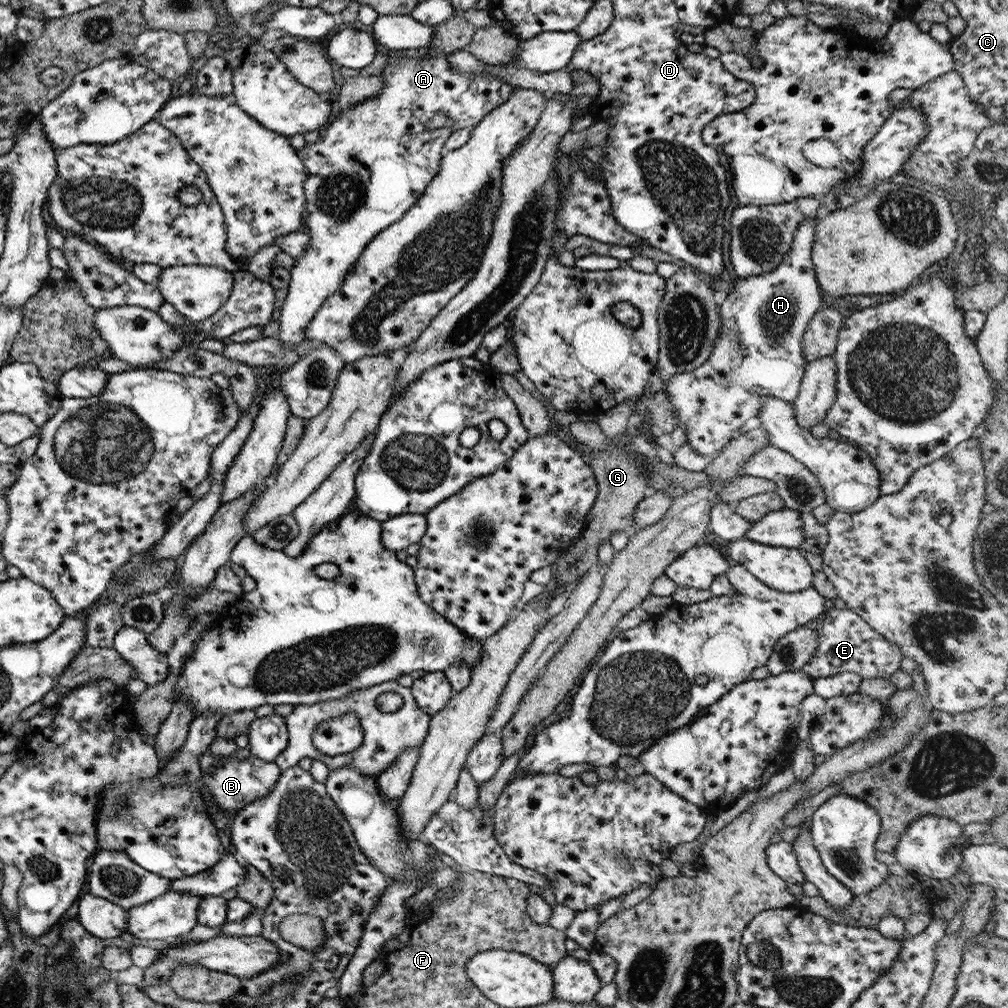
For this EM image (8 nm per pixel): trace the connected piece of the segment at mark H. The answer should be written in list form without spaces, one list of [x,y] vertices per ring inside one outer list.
[[[803,219],[799,222],[799,230],[795,232],[795,236],[793,236],[793,241],[791,241],[787,254],[781,259],[780,265],[776,269],[770,270],[769,272],[763,274],[755,275],[753,277],[737,277],[735,279],[732,283],[731,291],[724,297],[724,299],[722,299],[722,303],[717,306],[720,331],[715,337],[707,360],[695,368],[695,370],[674,374],[670,379],[667,379],[664,384],[664,392],[666,392],[666,395],[670,400],[670,404],[672,404],[672,410],[674,410],[674,414],[676,414],[676,422],[685,428],[687,446],[691,447],[691,449],[701,457],[715,454],[715,452],[719,453],[728,445],[728,442],[732,440],[733,434],[739,431],[739,428],[742,427],[743,424],[749,420],[749,418],[753,418],[754,416],[757,417],[761,406],[760,398],[762,398],[764,394],[768,394],[768,396],[778,398],[779,400],[783,400],[785,402],[793,401],[798,395],[800,380],[803,376],[804,368],[807,363],[802,353],[802,346],[800,345],[803,331],[808,325],[810,318],[826,303],[826,297],[817,284],[813,265],[810,259],[813,235],[815,235],[815,225],[815,219]]]

